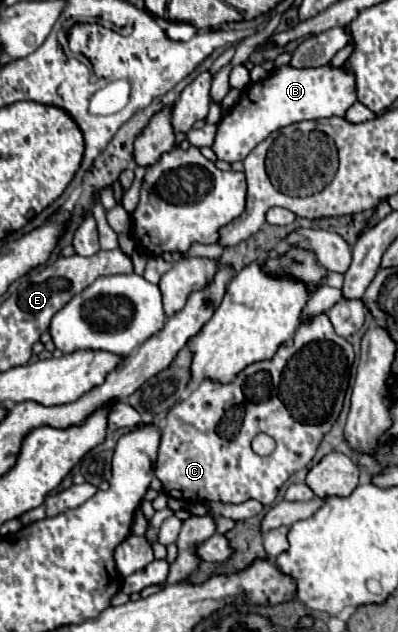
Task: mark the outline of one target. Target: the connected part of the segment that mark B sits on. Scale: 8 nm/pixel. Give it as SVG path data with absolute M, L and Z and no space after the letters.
M290 64L274 68L264 80L246 86L240 92L234 108L220 120L212 144L218 160L238 162L244 160L270 132L302 120L318 120L330 116L344 116L352 104L358 102L354 88L354 74L344 68L324 64L318 68L292 68Z

